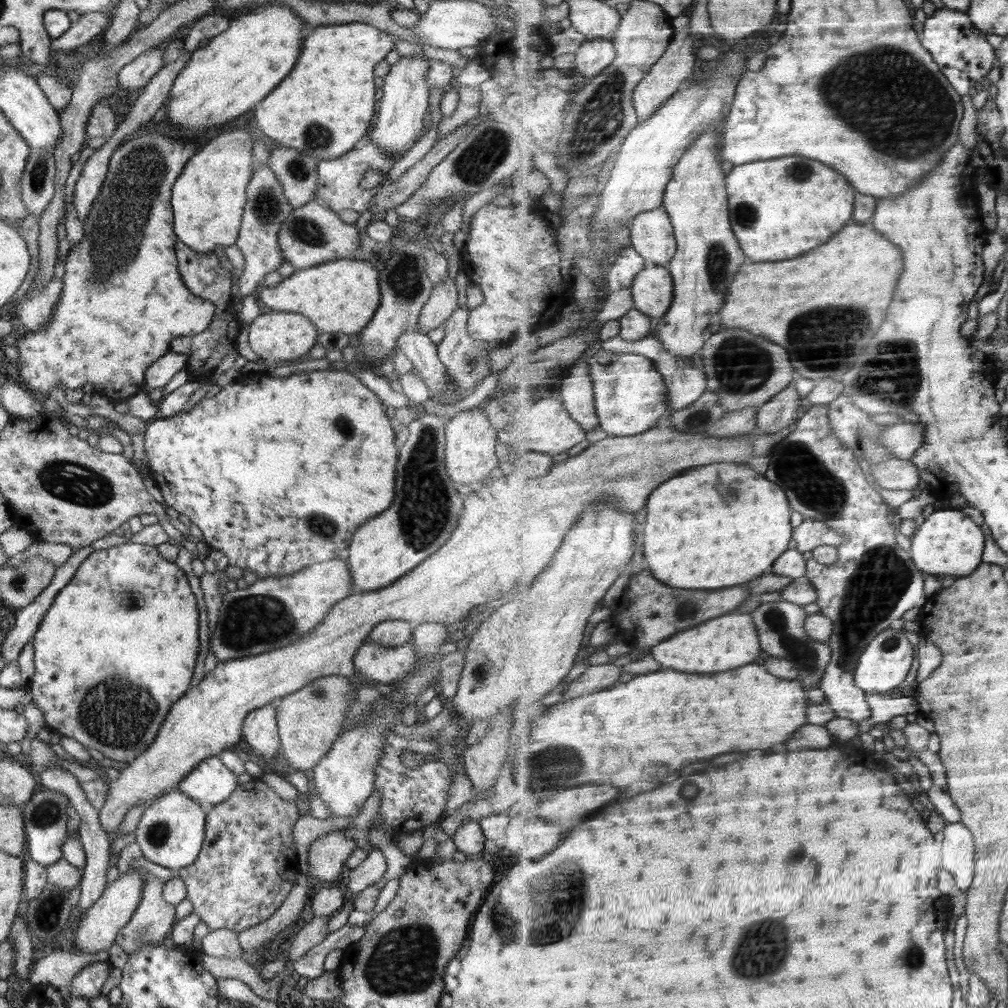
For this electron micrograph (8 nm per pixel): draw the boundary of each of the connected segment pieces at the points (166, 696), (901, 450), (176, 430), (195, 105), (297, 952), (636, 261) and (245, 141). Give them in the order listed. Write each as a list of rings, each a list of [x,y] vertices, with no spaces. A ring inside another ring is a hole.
[[[137,542],[123,543],[108,549],[96,550],[80,564],[70,583],[58,592],[46,611],[33,642],[35,672],[27,687],[32,693],[32,702],[42,711],[46,726],[63,736],[74,738],[84,747],[102,752],[105,757],[129,763],[155,741],[155,736],[169,709],[172,709],[172,704],[188,691],[200,650],[197,600],[185,573],[175,563],[165,560],[157,547]]]
[[[918,423],[888,425],[881,434],[881,442],[894,455],[902,459],[913,459],[925,441],[925,426]]]
[[[325,369],[314,370],[314,372],[292,373],[292,376],[288,376],[288,378],[270,378],[268,374],[268,372],[252,372],[243,374],[233,383],[222,387],[214,397],[204,397],[198,401],[193,408],[187,408],[174,416],[155,418],[154,420],[147,422],[145,432],[145,454],[147,454],[149,462],[149,467],[147,467],[146,470],[149,473],[149,477],[161,490],[165,506],[172,506],[174,510],[184,514],[184,516],[188,516],[191,522],[196,524],[196,526],[202,530],[204,537],[201,540],[214,551],[220,551],[228,557],[230,566],[241,568],[243,571],[250,570],[250,572],[254,572],[254,574],[262,580],[266,580],[266,577],[268,576],[280,576],[280,574],[281,576],[292,576],[294,572],[299,572],[300,570],[306,568],[306,566],[310,566],[310,564],[324,562],[324,560],[332,560],[332,558],[336,558],[336,552],[338,552],[340,548],[348,548],[351,543],[350,538],[352,538],[352,534],[358,530],[358,526],[362,526],[368,518],[378,516],[380,512],[384,512],[384,510],[392,504],[392,500],[394,500],[394,468],[396,468],[396,462],[398,462],[398,450],[396,450],[397,447],[394,446],[396,435],[394,435],[392,422],[386,415],[386,406],[382,404],[381,400],[378,396],[376,396],[376,394],[374,394],[374,392],[372,392],[367,386],[364,386],[364,384],[360,382],[360,379],[356,378],[352,373],[349,371]],[[250,484],[254,484],[254,486],[258,484],[258,486],[262,486],[262,488],[258,488],[258,486],[256,486],[256,490],[252,490],[252,488],[248,488]],[[264,494],[282,494],[282,496],[284,496],[284,510],[288,510],[288,514],[290,514],[290,516],[280,516],[280,514],[276,514],[276,510],[274,510],[270,504],[266,504],[266,502],[262,500],[262,496],[264,496]]]
[[[280,2],[257,6],[231,18],[224,32],[190,55],[174,80],[166,106],[168,121],[182,128],[186,139],[203,138],[205,130],[254,109],[288,76],[300,56],[300,34],[306,22],[286,6]]]
[[[315,916],[295,934],[289,948],[289,957],[292,960],[298,960],[310,948],[320,944],[328,936],[330,918],[331,916]]]
[[[630,246],[622,250],[610,266],[606,285],[612,293],[631,288],[631,286],[634,286],[637,276],[649,264],[647,258],[642,256],[636,247]]]
[[[244,127],[224,132],[216,138],[206,141],[204,148],[191,156],[175,180],[171,192],[171,206],[173,209],[173,231],[178,241],[188,245],[194,252],[208,254],[216,246],[232,246],[238,238],[238,233],[244,216],[247,201],[247,186],[252,178],[255,158],[253,146],[256,138],[250,136]]]

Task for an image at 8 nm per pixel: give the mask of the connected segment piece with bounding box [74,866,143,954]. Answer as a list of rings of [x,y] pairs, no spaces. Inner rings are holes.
[[[130,867],[126,875],[118,877],[116,881],[108,884],[100,898],[83,914],[79,920],[78,930],[74,934],[74,946],[82,954],[96,954],[103,950],[108,951],[120,929],[132,918],[141,899],[143,891],[143,878],[137,869]]]

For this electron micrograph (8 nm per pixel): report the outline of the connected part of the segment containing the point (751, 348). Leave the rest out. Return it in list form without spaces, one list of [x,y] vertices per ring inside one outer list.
[[[742,328],[714,333],[701,353],[709,391],[720,395],[721,404],[729,412],[750,406],[762,407],[784,392],[798,375],[790,354],[780,344],[774,344],[764,336],[756,336]]]

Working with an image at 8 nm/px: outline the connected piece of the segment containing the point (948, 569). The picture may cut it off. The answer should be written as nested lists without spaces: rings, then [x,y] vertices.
[[[960,508],[940,509],[926,518],[919,531],[912,537],[910,552],[916,565],[930,575],[967,577],[984,563],[987,550],[986,534],[982,527],[969,518]]]

